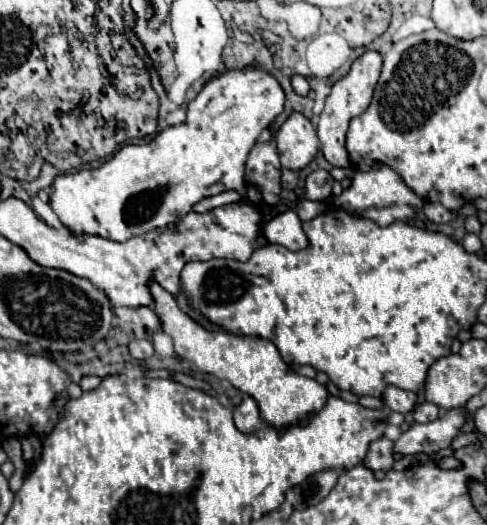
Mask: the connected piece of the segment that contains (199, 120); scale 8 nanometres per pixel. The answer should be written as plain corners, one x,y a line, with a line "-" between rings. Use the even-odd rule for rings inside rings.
247,66
243,70
231,70
219,78
209,80
195,100
187,106
187,120
179,126
161,130
147,144
127,144
101,168
81,170
73,174
59,174
53,180
53,192
49,204
59,216
65,228
75,232
87,232
91,236
103,236
107,240
125,242
131,236
141,236
145,232
179,222
191,206
201,198
221,194
225,190
235,190
245,194
245,160
261,130
265,130
281,112
285,104
285,94
279,82
261,68

